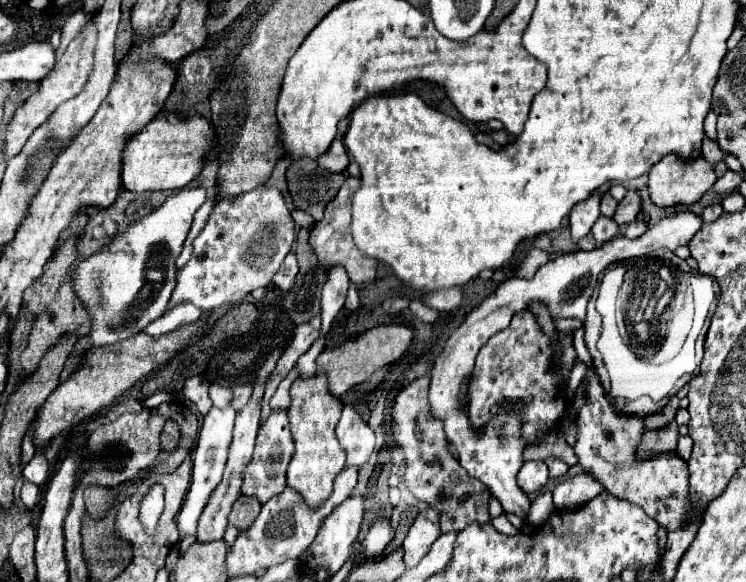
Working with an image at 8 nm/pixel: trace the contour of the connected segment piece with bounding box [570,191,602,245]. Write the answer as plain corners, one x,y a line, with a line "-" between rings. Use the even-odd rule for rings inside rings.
596,191
588,199
576,203
576,207
572,207
572,211
570,211
570,233
572,233
574,245
578,245
578,241
590,233
592,225
600,217
600,195
602,193

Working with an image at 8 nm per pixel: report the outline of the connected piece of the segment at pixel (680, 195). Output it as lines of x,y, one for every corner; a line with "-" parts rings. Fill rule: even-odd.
666,155
656,163
650,171
648,179
648,191
650,199
658,207
670,207
670,205
684,205
684,203
696,203
714,183
716,183
716,171
710,161
706,161
702,155
692,159
692,163
680,163
676,155

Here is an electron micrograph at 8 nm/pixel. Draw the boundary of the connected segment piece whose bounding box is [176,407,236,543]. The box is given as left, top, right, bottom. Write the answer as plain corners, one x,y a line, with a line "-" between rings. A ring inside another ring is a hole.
212,407
204,415
204,421
202,421
202,427
200,427
200,433
198,433
198,443
196,443
194,457
192,457
192,481
190,481
190,489
188,489
184,505
182,505
182,509
178,513
178,519
176,519
178,535
180,535
178,543
182,543
182,539
186,535
196,535
196,521
198,521
202,509
206,507
210,493
216,489
216,485
222,479
222,469
224,469
224,463
226,463
228,445
232,441
234,417
236,417
236,411
232,407
226,407
226,409

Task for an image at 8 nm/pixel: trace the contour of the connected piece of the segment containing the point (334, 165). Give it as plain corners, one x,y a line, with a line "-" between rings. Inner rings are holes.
342,119
340,121
340,127
338,127
338,135
336,135
336,139
332,141
332,145
330,145
330,149
320,157
320,167
324,167
324,169
328,169
328,171
332,171
332,173
342,173
342,171
346,171
346,167
348,167
348,163
350,163
350,159
348,159
348,151
346,151
346,147
344,147
344,133
346,133
346,127
348,127
348,119

